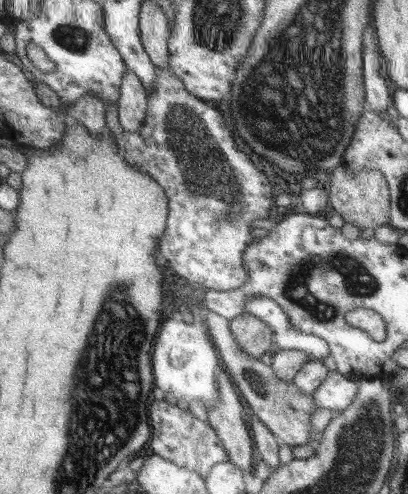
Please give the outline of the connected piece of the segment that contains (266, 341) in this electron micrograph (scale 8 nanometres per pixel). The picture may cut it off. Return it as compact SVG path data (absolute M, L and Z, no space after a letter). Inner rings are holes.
M243 312L243 314L235 316L235 319L229 321L229 328L231 328L237 344L249 356L259 359L266 352L271 352L276 348L275 330L253 314Z

